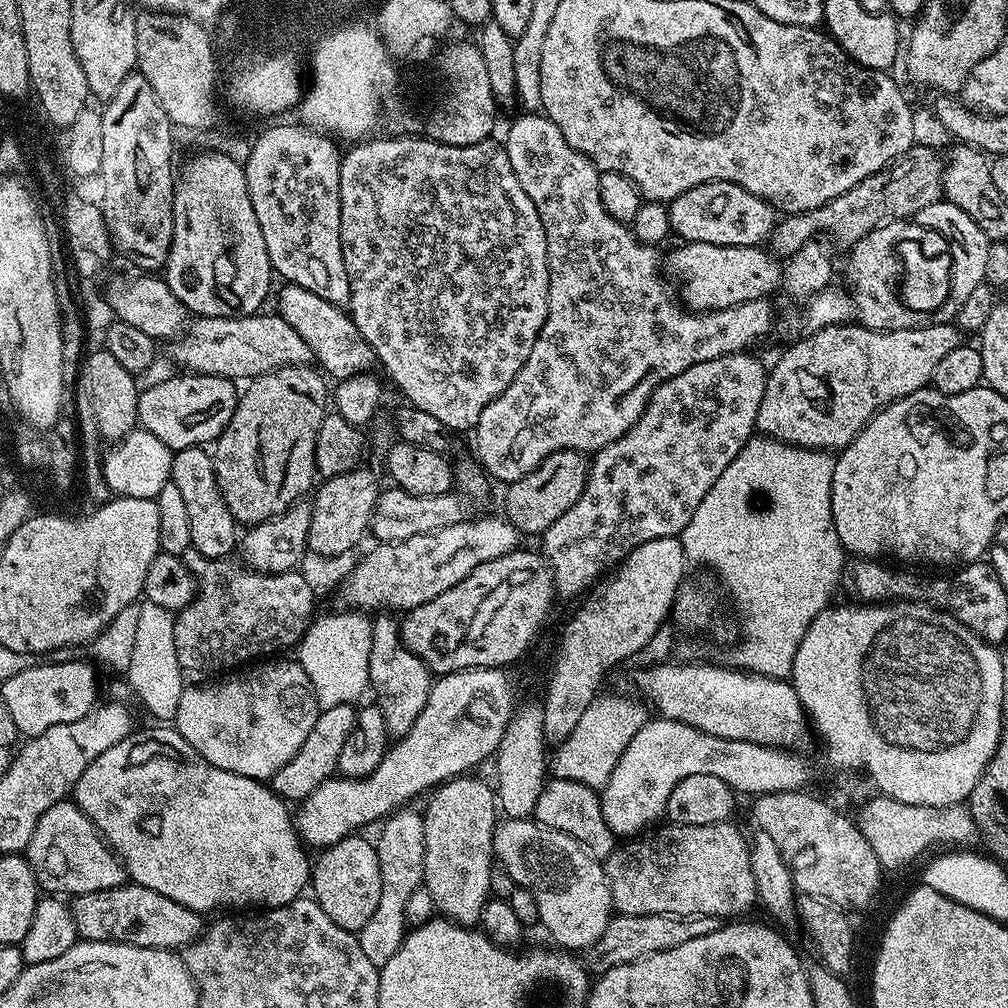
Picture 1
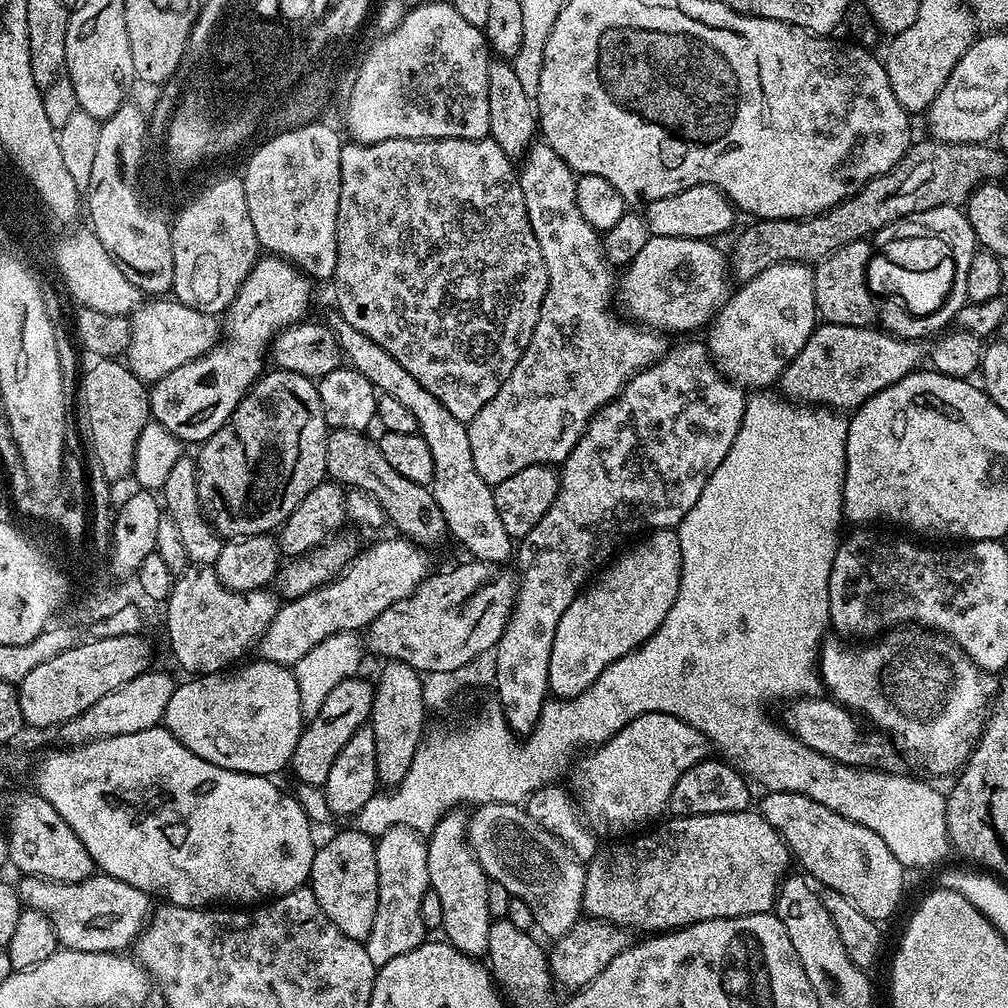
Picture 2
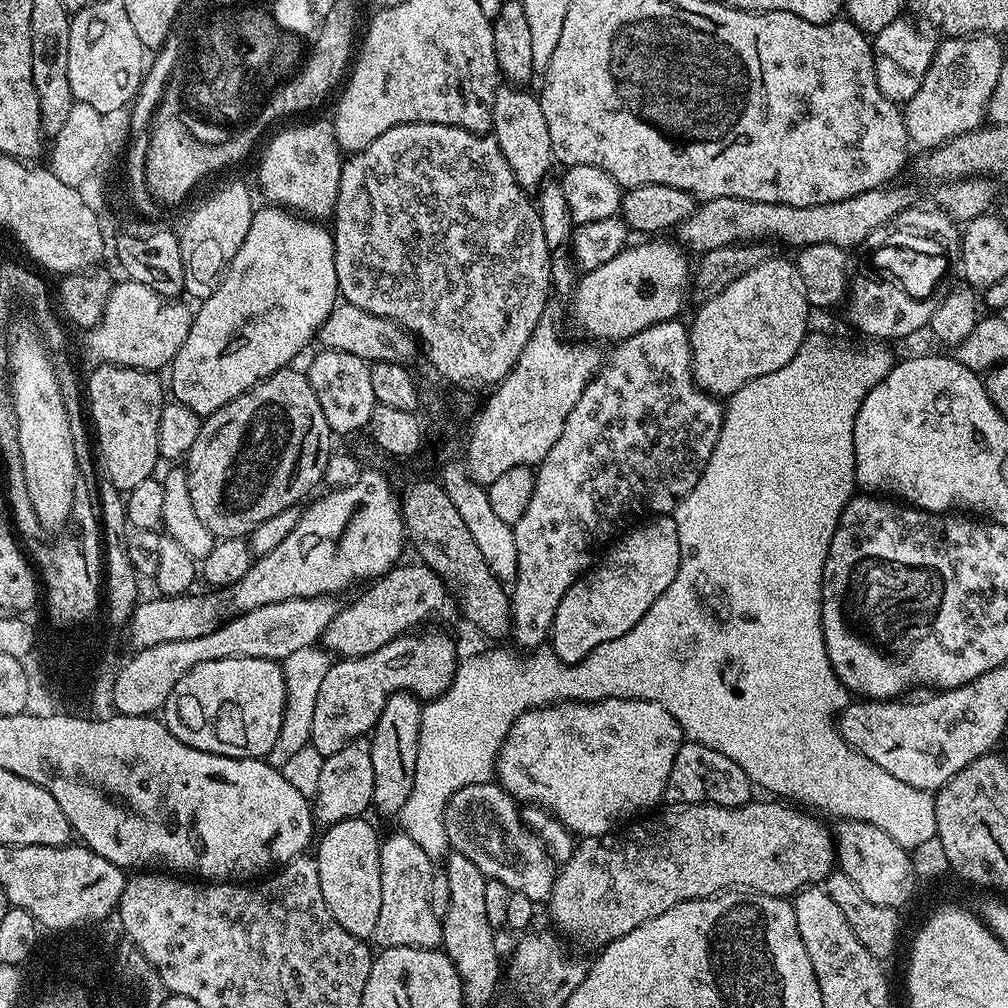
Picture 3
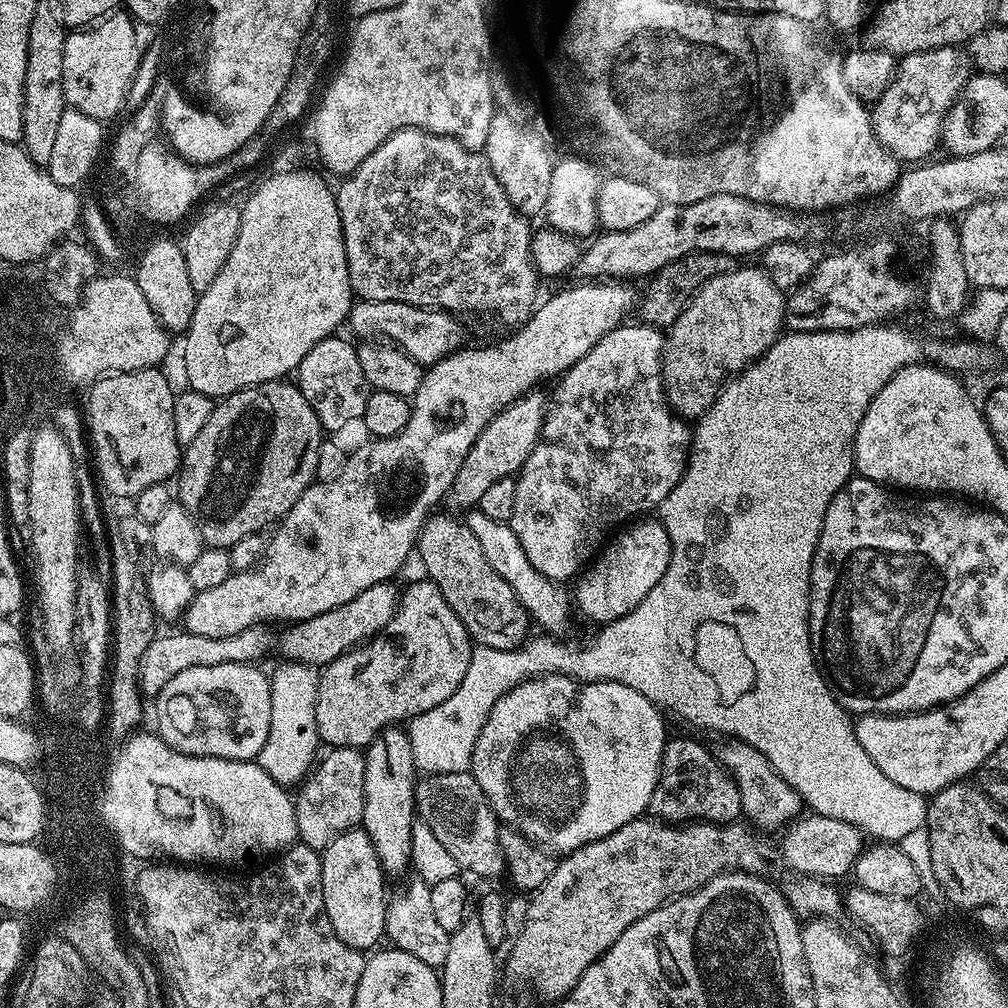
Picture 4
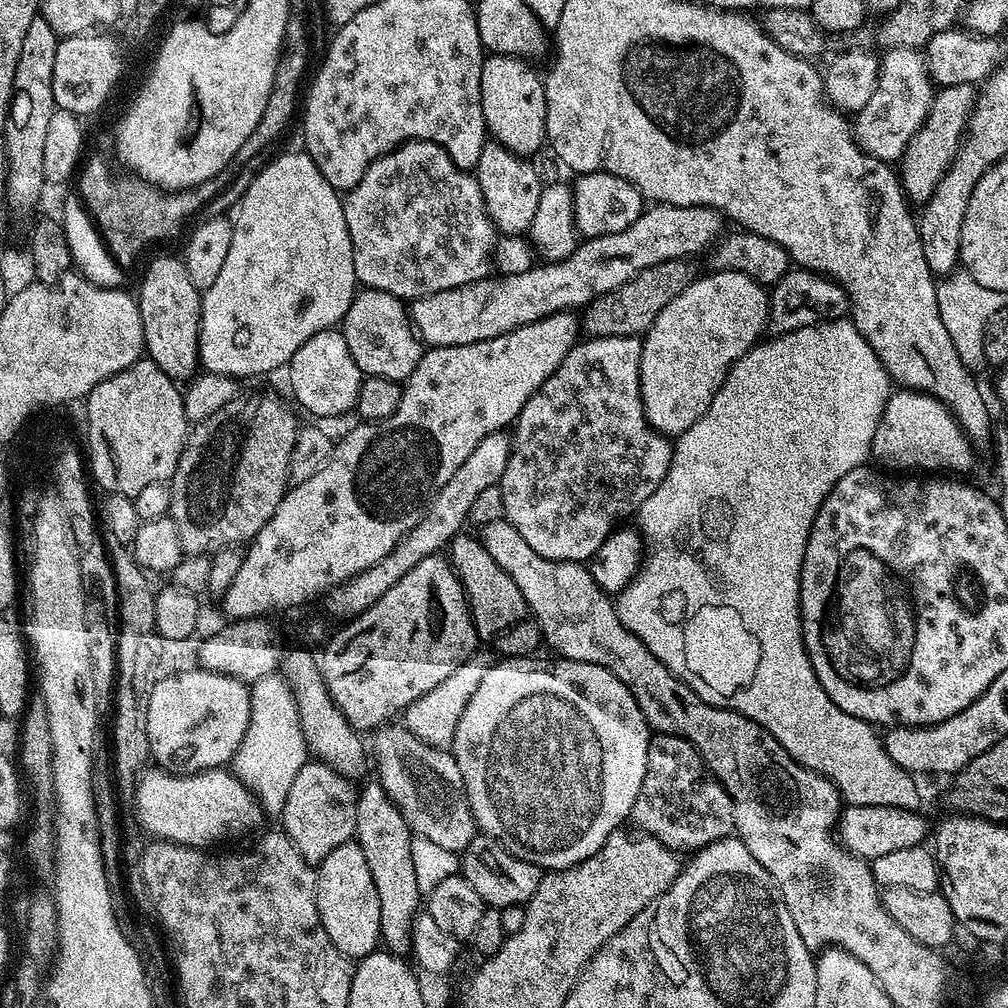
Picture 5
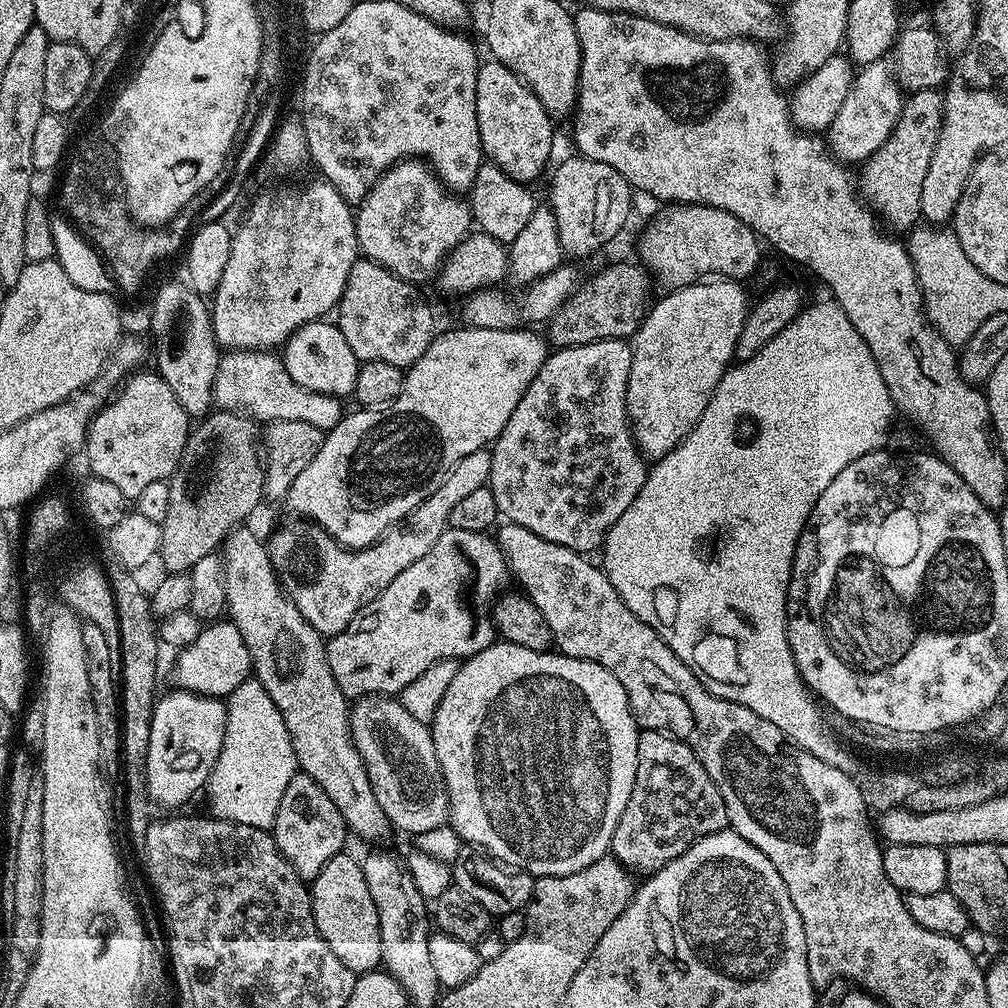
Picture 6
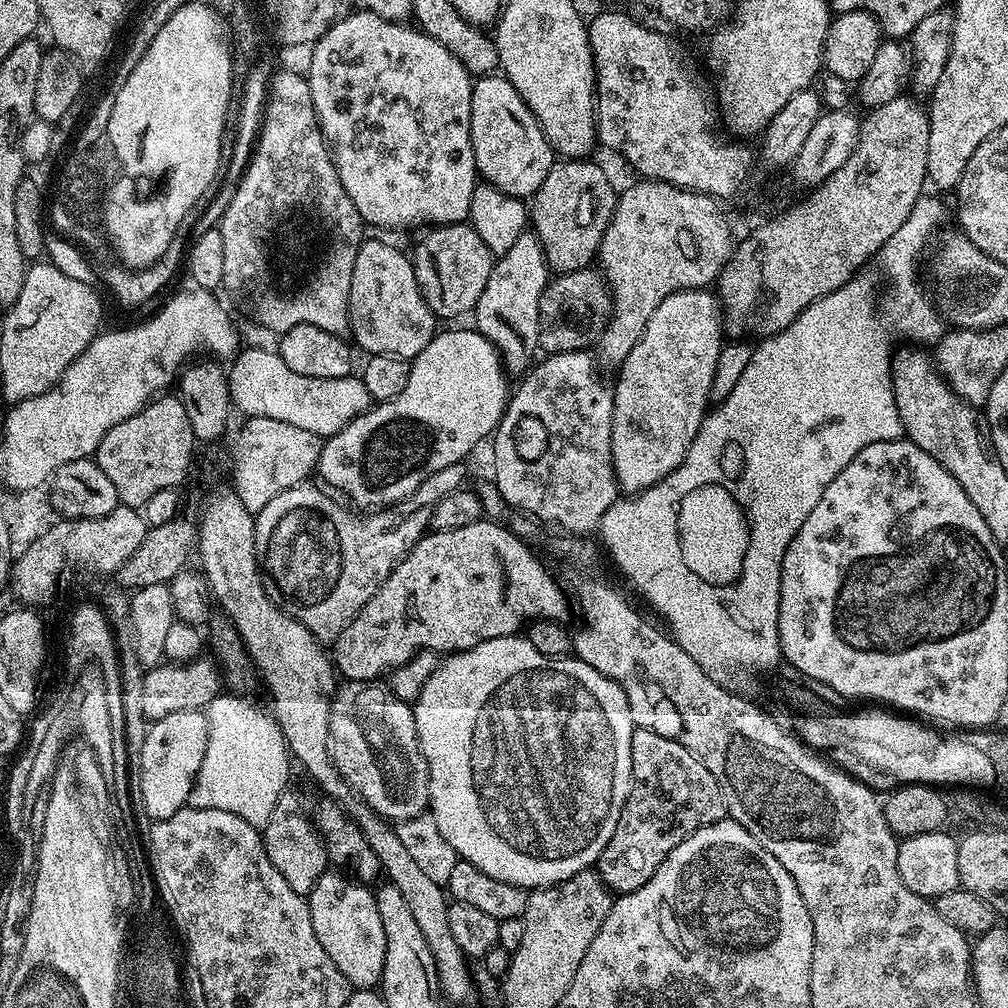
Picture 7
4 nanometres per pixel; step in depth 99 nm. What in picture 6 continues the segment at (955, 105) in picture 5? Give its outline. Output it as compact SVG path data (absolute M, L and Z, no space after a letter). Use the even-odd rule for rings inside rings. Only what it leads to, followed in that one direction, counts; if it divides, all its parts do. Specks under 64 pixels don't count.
M937 89L911 93L905 99L900 121L894 126L890 138L886 138L884 145L863 161L859 169L858 191L861 197L889 229L897 228L892 229L897 233L915 229L921 219L922 181L926 179L926 170L930 170L930 158L934 158L934 146L940 137L943 117L944 97Z

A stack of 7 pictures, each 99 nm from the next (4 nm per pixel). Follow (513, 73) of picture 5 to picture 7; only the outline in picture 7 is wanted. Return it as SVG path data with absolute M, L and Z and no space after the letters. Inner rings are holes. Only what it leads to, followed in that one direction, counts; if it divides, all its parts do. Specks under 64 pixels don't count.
M503 74L479 77L470 98L470 138L479 179L511 196L531 198L546 182L554 151L522 95Z

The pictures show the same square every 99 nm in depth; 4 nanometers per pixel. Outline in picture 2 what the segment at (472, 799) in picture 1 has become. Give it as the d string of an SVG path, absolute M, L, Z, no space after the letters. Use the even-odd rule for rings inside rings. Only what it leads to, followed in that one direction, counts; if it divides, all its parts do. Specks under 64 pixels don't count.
M464 810L447 812L426 838L428 845L428 887L438 894L442 905L442 936L459 952L473 958L484 958L490 946L493 918L487 906L488 876L468 845L469 813Z

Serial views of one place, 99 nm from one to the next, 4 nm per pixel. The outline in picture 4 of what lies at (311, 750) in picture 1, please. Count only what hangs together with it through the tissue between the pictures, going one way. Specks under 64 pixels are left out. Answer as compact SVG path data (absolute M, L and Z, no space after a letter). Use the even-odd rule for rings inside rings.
M421 578L417 584L410 585L405 592L403 589L398 596L394 618L390 618L390 622L377 636L367 640L365 644L359 644L358 647L350 649L346 654L334 658L334 662L323 665L322 671L319 673L320 685L318 686L318 698L316 699L316 725L318 726L321 741L332 748L358 748L364 750L367 749L368 745L371 744L372 740L383 728L390 728L399 725L401 722L407 722L413 716L426 714L426 710L434 710L434 706L446 702L446 698L450 698L450 694L454 694L454 690L458 690L462 678L466 678L466 670L470 666L473 647L466 626L462 626L458 614L454 610L450 610L446 598L442 598L442 594L433 580Z

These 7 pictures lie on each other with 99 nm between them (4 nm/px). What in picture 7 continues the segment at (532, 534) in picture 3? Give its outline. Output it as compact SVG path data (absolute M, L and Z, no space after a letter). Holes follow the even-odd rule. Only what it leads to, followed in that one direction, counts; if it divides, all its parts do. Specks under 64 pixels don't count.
M581 350L578 352L554 352L545 355L543 357L545 360L542 361L541 364L539 364L539 362L533 363L528 371L523 373L521 380L524 381L522 381L517 388L515 385L514 391L511 393L508 402L508 409L504 411L504 417L501 418L500 424L490 440L490 445L492 444L492 468L496 471L494 487L500 492L507 507L536 522L540 521L543 523L542 521L544 521L554 524L556 527L561 528L561 533L571 534L573 537L581 538L587 537L589 534L595 533L597 529L599 529L602 514L606 514L606 510L610 510L610 506L618 498L616 471L614 470L614 462L612 461L612 415L614 414L614 398L612 397L613 385L611 383L604 384L603 378L600 377L601 369L598 367L593 353L592 356L590 353L591 351L588 350Z

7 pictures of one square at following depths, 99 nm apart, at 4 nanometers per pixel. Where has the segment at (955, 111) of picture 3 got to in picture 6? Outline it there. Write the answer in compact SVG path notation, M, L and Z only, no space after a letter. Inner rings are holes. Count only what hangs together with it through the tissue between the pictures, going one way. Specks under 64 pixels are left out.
M887 59L875 60L863 65L855 73L850 94L842 102L842 110L826 133L828 151L837 161L845 165L859 165L874 155L890 138L894 126L900 121L900 111L904 108L906 96L895 75L894 68Z

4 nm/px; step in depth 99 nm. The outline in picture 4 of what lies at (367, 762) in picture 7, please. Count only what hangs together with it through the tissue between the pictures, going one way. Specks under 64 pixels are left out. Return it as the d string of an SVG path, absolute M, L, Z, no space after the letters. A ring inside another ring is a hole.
M471 771L428 774L423 779L415 785L416 812L423 824L430 826L434 838L442 842L444 855L454 858L454 862L458 862L465 873L494 875L496 867L502 864L502 825L493 814Z

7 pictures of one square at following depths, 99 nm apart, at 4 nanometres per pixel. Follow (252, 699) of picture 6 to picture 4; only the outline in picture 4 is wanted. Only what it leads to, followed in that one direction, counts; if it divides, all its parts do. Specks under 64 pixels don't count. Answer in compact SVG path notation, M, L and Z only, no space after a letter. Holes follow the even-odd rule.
M284 662L281 665L281 668L271 669L270 672L270 730L258 763L262 770L266 770L266 774L270 774L270 778L274 778L274 782L296 786L317 763L316 747L321 747L322 744L316 725L320 678L313 665L295 662Z

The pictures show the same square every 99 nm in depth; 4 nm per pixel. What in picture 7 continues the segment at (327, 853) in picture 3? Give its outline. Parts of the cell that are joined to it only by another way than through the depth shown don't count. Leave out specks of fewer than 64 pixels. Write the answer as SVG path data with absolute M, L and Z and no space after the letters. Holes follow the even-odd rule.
M329 870L318 878L314 890L307 896L310 922L314 922L314 934L318 934L318 942L322 942L322 950L330 954L330 962L338 966L338 970L346 978L346 982L356 990L372 990L382 978L382 966L386 966L386 930L382 930L382 918L378 915L375 891L367 883L347 880L339 876L335 870Z

